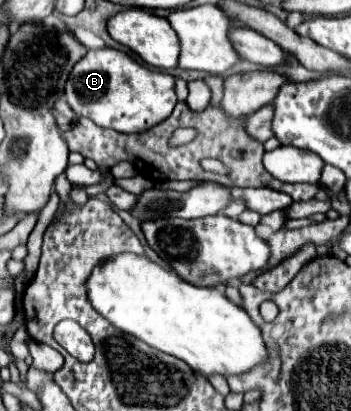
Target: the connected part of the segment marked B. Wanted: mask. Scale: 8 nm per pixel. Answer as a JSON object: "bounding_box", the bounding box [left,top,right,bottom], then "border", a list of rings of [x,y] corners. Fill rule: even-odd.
{"bounding_box":[64,47,178,133],"border":[[[108,47],[88,51],[86,57],[74,65],[70,79],[66,81],[64,97],[76,115],[92,119],[98,127],[112,127],[120,133],[140,133],[158,125],[178,103],[176,79],[172,75],[150,71],[128,53]]]}

